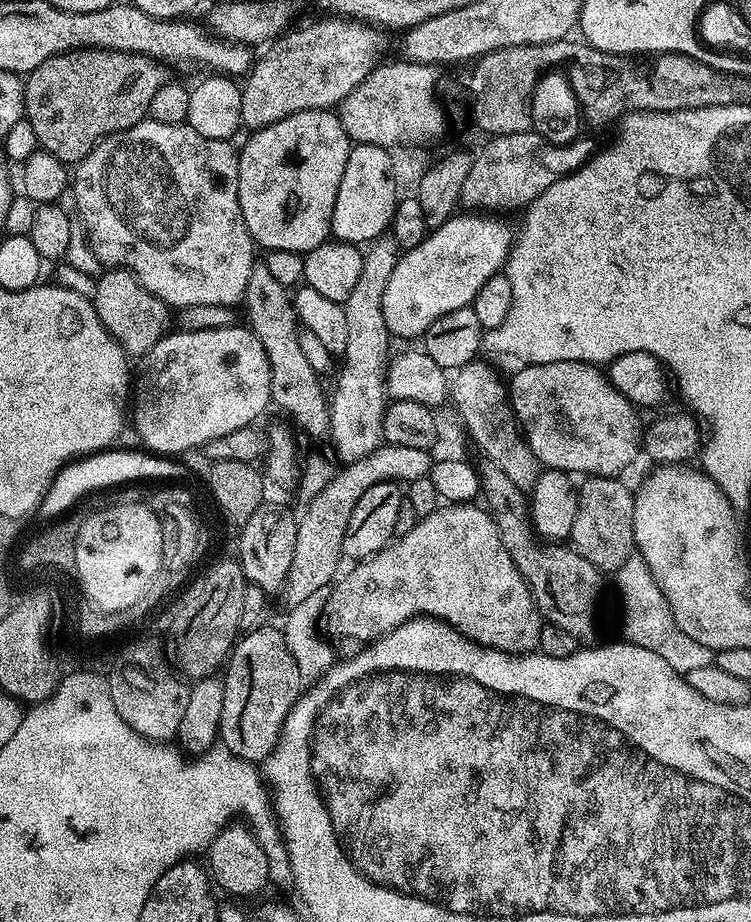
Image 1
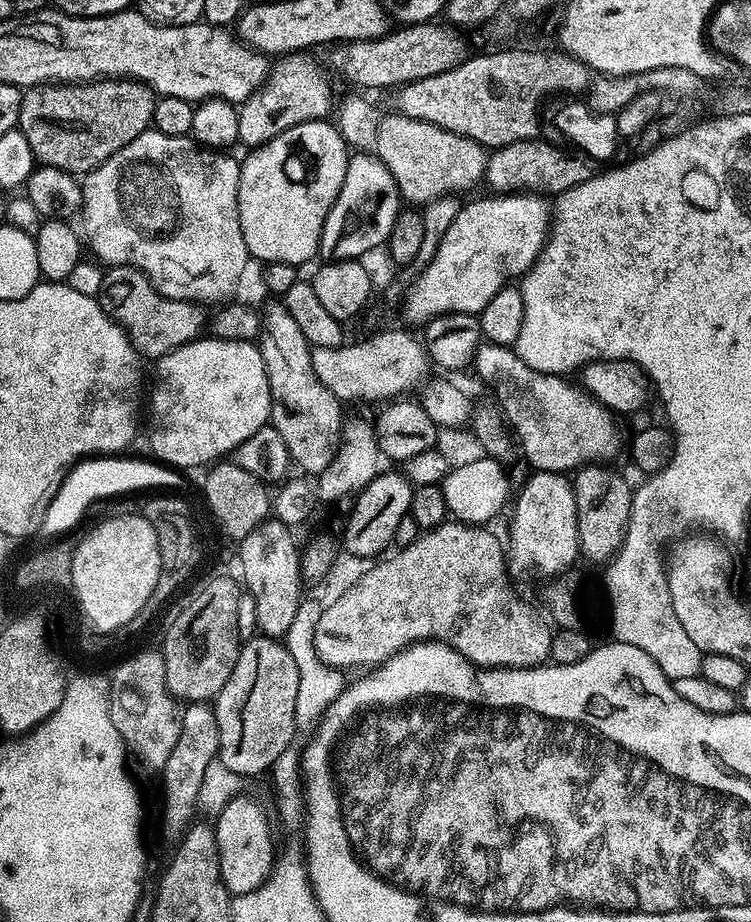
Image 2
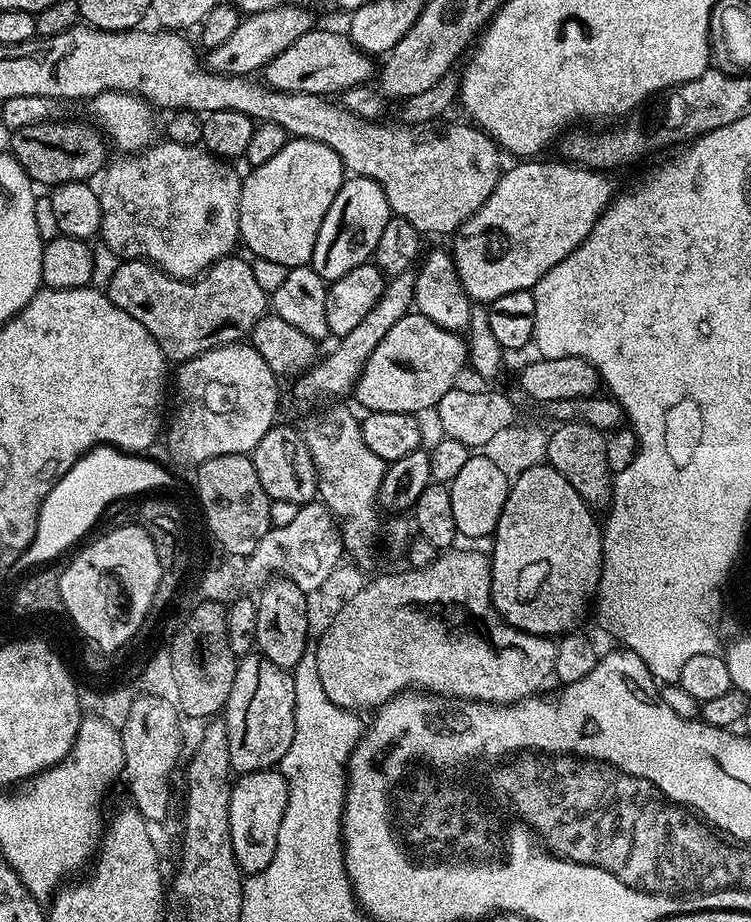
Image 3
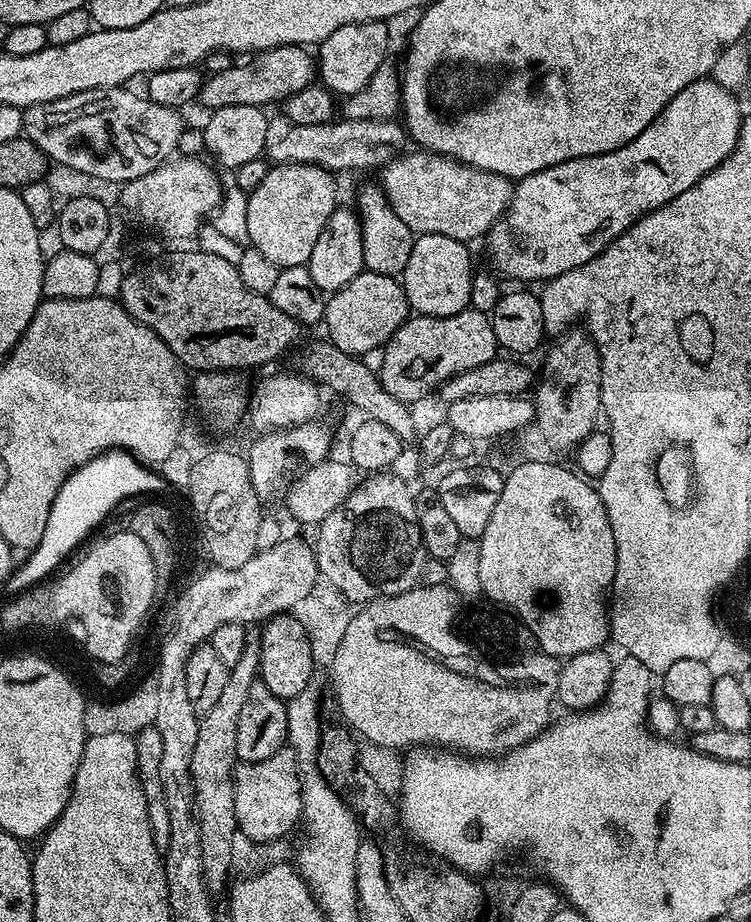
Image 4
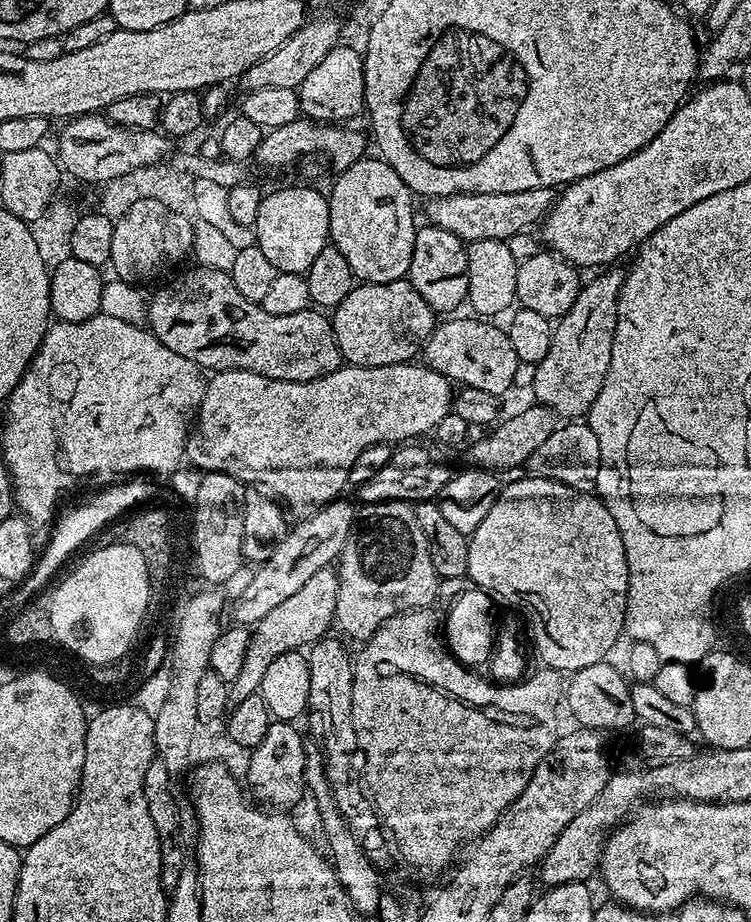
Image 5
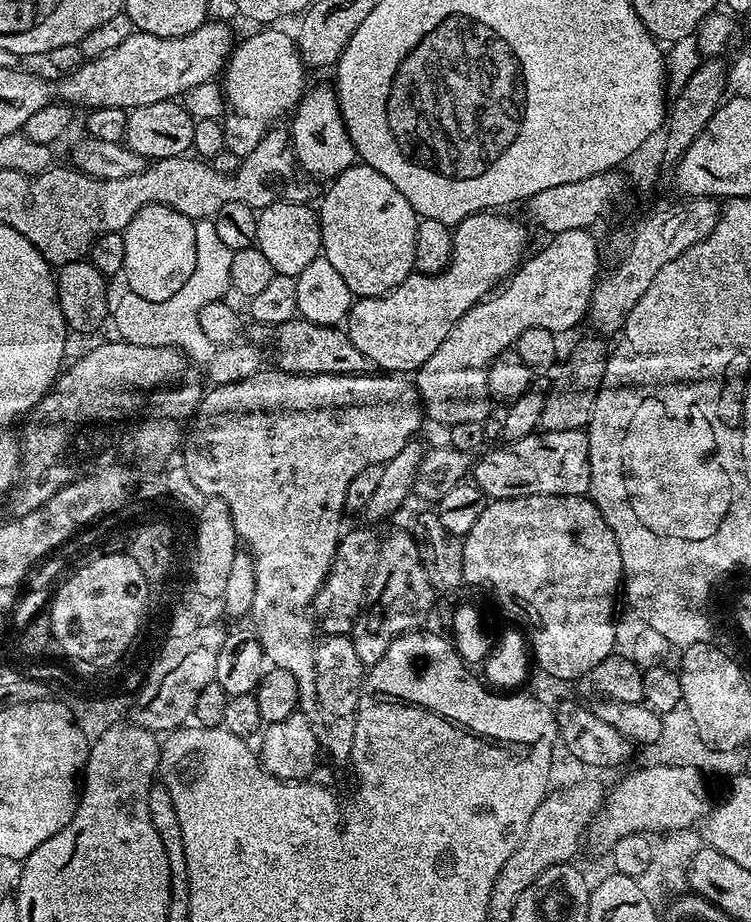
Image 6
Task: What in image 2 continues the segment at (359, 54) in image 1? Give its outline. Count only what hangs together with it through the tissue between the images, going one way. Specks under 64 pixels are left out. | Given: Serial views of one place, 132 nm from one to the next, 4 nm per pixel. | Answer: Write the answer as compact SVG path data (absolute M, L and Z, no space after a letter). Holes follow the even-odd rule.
M289 54L271 65L267 84L239 105L238 141L251 150L278 138L282 130L307 120L323 120L333 111L332 88L319 68L304 54Z

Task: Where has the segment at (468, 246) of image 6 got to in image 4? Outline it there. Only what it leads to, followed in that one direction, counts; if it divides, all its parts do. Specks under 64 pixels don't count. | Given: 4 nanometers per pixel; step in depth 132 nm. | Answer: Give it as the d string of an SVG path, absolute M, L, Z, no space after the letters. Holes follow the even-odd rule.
M365 270L327 297L322 324L328 327L327 339L331 344L346 354L360 358L365 355L363 352L383 349L409 316L403 283L397 277Z

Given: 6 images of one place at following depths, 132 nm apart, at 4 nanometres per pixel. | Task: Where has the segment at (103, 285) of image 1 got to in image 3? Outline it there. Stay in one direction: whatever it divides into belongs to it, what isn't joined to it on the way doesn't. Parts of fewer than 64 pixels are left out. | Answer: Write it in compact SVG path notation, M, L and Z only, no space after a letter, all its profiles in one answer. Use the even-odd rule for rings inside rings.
M236 255L223 256L207 272L193 280L174 278L146 260L124 260L110 279L106 295L114 306L126 310L130 318L138 318L138 322L146 326L146 330L159 342L169 361L183 362L211 348L241 343L245 338L251 337L252 325L269 311L269 293L264 292L262 286L258 286L251 263Z

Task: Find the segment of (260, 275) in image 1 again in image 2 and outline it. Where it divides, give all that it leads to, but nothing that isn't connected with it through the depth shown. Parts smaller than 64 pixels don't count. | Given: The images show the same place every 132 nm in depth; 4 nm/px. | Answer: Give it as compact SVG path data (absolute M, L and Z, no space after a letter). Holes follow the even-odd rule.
M272 302L262 312L262 329L258 337L258 347L262 362L266 366L266 378L270 382L272 395L272 415L270 424L278 430L291 456L291 463L304 472L319 474L330 466L340 449L344 434L346 415L342 402L314 374L312 345L306 342L306 334L290 318L283 303Z

